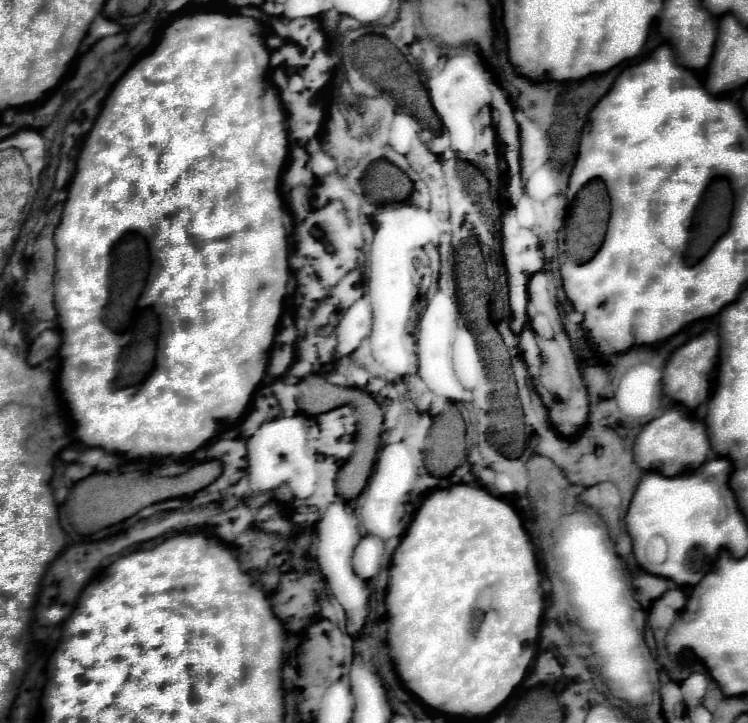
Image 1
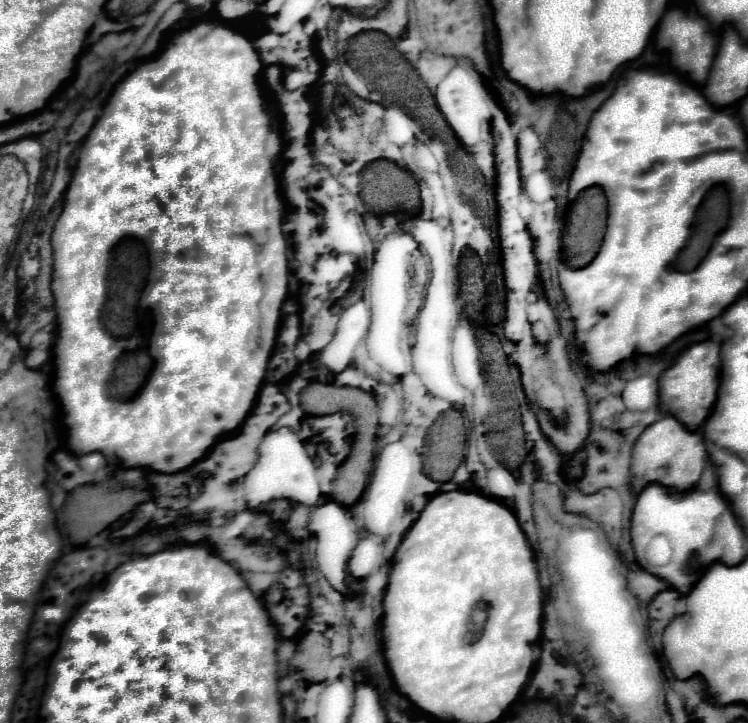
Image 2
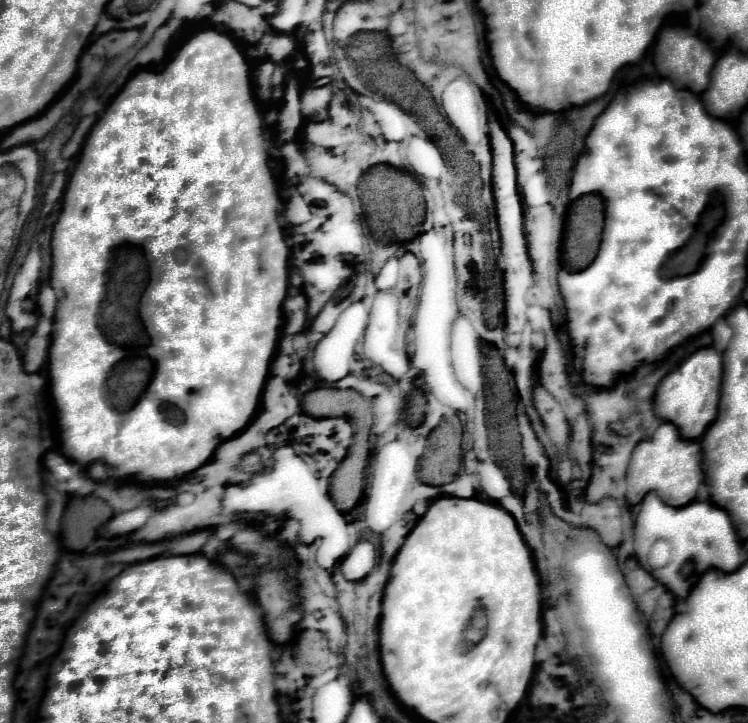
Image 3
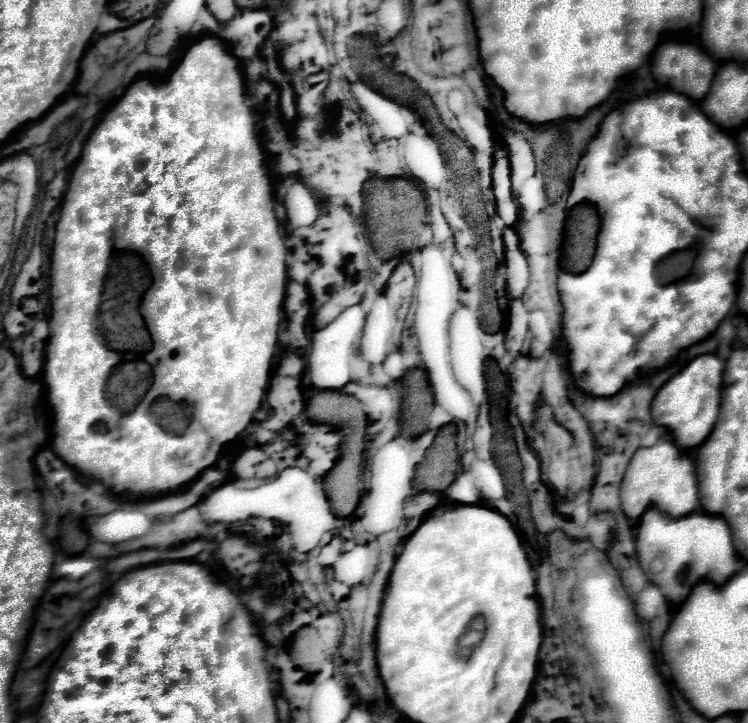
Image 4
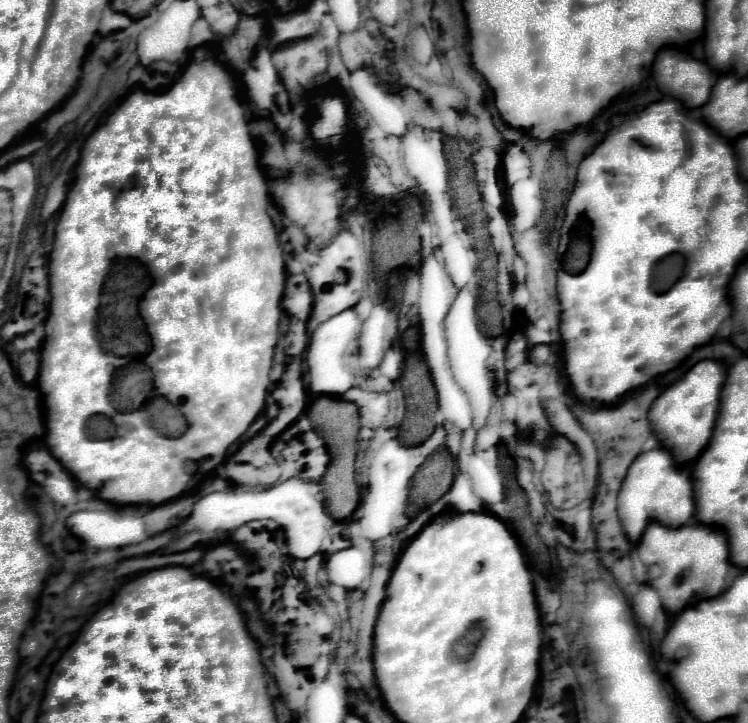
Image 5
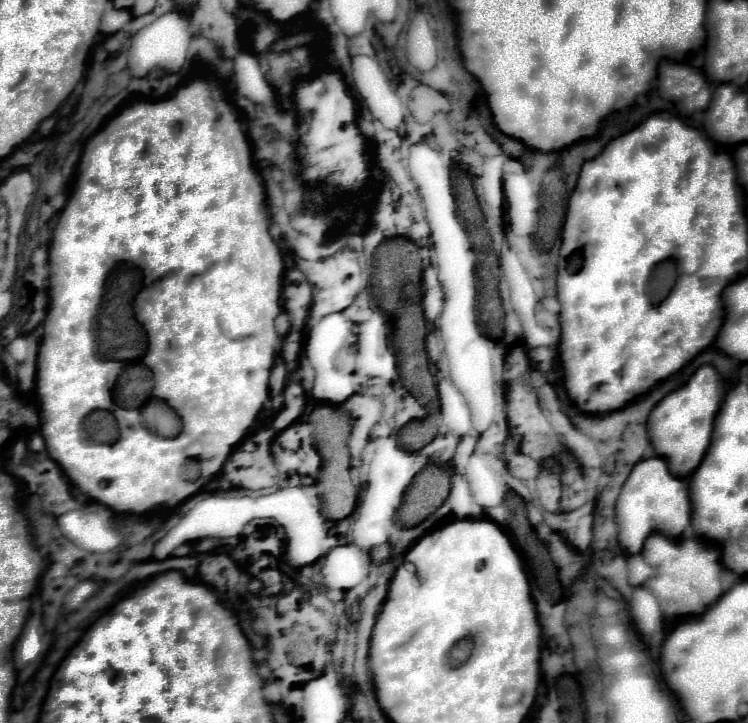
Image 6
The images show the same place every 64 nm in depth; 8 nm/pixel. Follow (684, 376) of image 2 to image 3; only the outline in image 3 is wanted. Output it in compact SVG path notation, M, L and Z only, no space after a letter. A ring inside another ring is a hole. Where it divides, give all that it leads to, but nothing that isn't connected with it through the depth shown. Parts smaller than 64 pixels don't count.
M712 346L700 348L690 354L676 370L666 374L658 384L654 396L654 412L662 420L672 420L684 432L684 436L698 438L704 428L716 418L716 404L720 396L720 378L722 378L722 354Z

